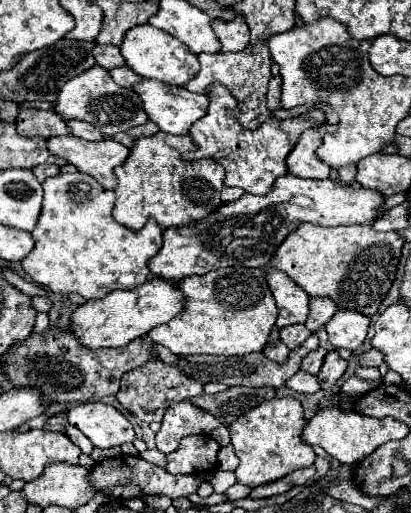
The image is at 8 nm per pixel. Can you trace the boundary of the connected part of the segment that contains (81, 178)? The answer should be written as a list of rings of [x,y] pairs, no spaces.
[[[84,172],[58,174],[52,178],[46,178],[42,182],[42,188],[44,188],[42,214],[38,218],[36,228],[32,230],[32,238],[36,242],[36,246],[22,260],[24,272],[36,284],[48,288],[52,294],[58,294],[62,298],[68,298],[70,294],[80,294],[86,300],[92,300],[92,298],[104,298],[112,290],[136,288],[150,278],[148,262],[162,248],[162,230],[158,228],[158,224],[152,218],[138,232],[132,232],[130,228],[118,224],[112,218],[114,192],[102,188],[92,176],[88,176]]]

